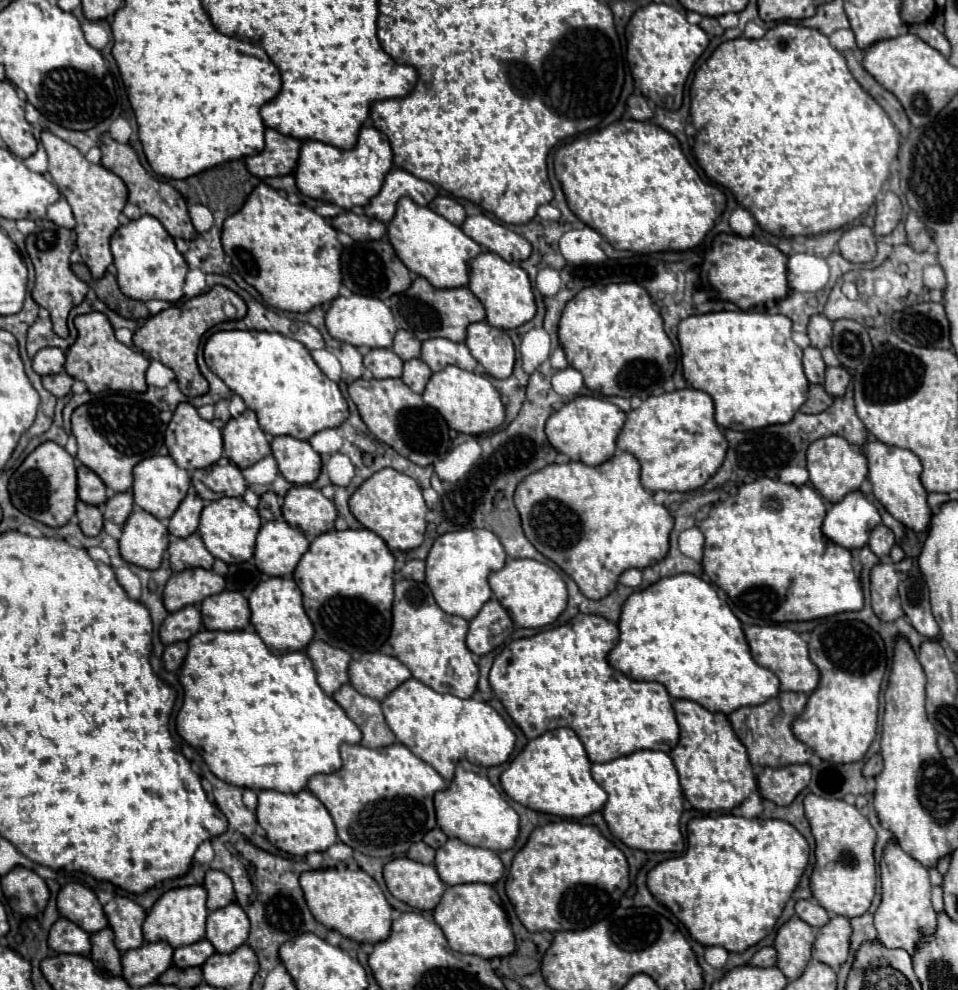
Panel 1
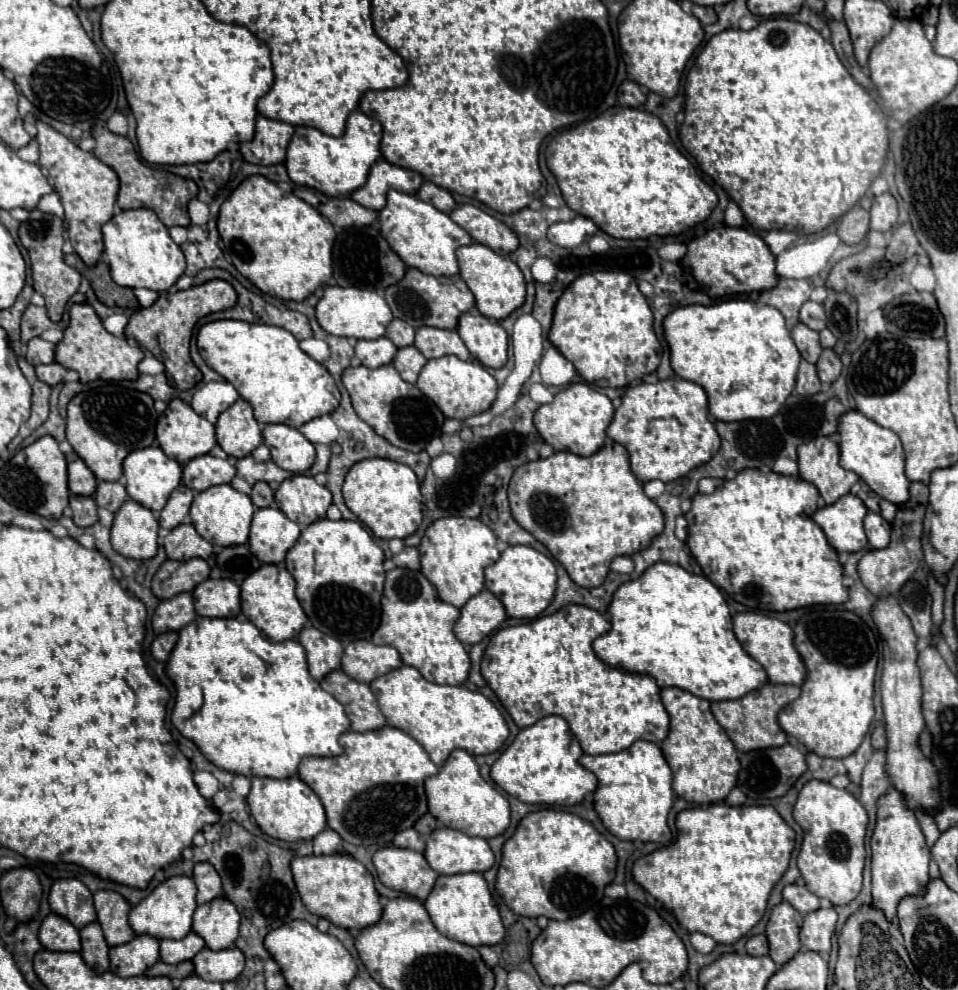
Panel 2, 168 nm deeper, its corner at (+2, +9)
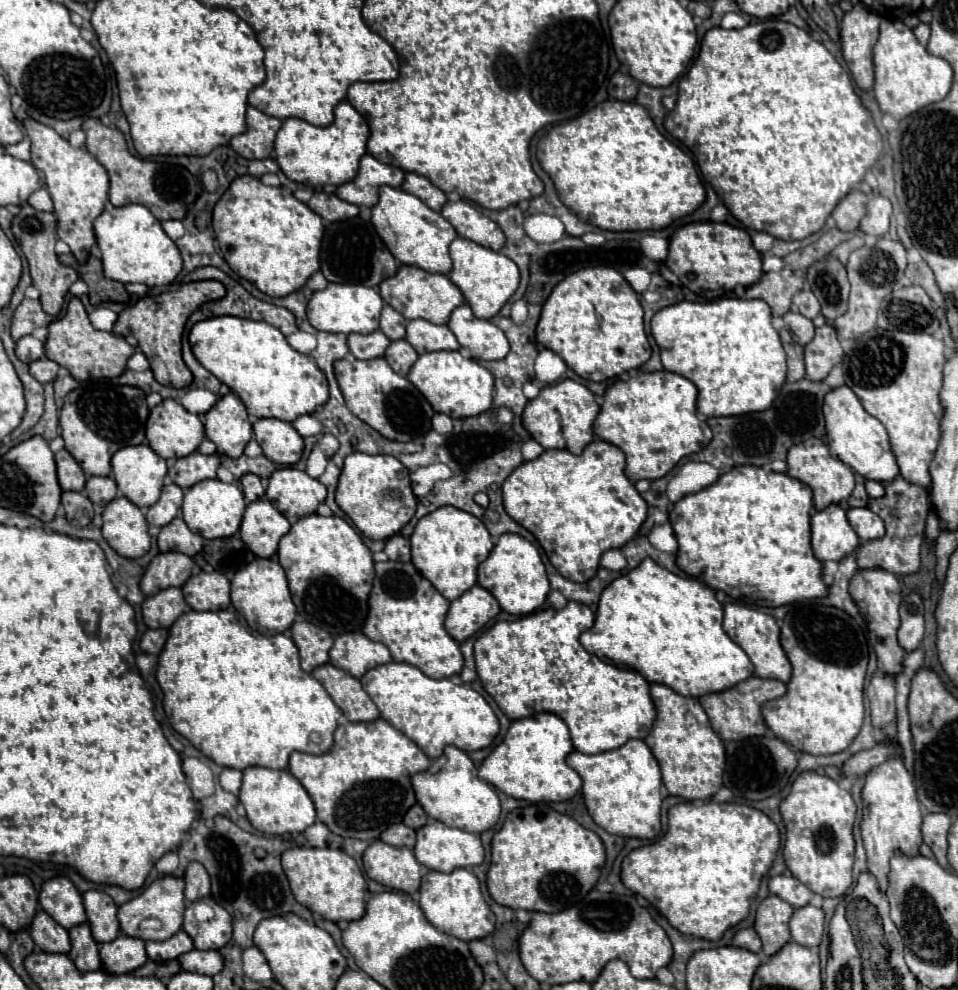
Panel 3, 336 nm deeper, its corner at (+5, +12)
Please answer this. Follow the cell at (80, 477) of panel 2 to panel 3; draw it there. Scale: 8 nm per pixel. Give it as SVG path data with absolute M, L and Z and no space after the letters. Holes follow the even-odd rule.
M60 450L54 454L54 460L56 460L56 474L58 474L60 488L82 492L86 486L86 476L84 476L82 468L78 466L78 462L70 456L70 452Z

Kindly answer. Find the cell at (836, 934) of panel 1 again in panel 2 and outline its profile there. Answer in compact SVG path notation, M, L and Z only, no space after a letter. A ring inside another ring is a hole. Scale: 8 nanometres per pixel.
M833 907L817 909L805 915L805 923L801 927L803 947L821 955L829 955L835 925L837 925L837 911Z

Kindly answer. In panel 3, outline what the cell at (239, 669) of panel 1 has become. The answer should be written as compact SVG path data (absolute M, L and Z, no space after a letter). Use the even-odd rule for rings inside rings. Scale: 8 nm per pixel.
M188 610L188 612L184 612L178 618L178 622L174 622L174 626L170 626L166 646L158 656L156 680L158 680L158 684L164 692L164 702L162 704L164 704L164 712L170 720L172 728L178 734L182 734L184 738L188 738L204 756L212 758L218 766L228 766L228 768L236 768L236 770L244 770L248 766L264 766L264 768L272 768L272 770L284 770L288 766L288 756L290 756L292 750L306 752L306 754L324 754L324 752L328 752L330 746L332 746L334 730L338 726L338 718L342 716L342 710L334 704L334 700L328 696L324 686L300 668L298 648L292 642L292 638L288 634L270 636L270 634L262 634L258 630L252 630L246 624L246 620L242 618L242 614L238 614L236 610L216 610L216 612Z

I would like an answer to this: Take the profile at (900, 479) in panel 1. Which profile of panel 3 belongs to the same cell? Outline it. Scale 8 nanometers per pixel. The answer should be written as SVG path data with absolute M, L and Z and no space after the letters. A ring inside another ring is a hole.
M848 386L832 388L824 398L822 412L826 422L828 446L834 458L842 460L864 478L872 478L878 482L890 482L898 476L898 466L896 466L894 454L890 452L890 440L884 424L862 408L862 402L852 388Z

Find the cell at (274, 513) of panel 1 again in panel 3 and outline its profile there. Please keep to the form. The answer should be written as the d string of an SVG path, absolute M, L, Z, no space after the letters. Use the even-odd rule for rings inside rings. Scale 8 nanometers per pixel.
M244 474L240 478L240 486L242 486L242 492L244 492L244 498L248 502L254 502L254 500L260 500L264 498L264 488L260 484L260 478L256 474Z

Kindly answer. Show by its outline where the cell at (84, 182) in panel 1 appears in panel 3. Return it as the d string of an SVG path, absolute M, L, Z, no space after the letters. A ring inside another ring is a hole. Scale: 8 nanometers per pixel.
M26 118L24 128L32 142L32 164L36 170L44 174L46 188L54 202L54 214L58 218L56 234L64 240L78 262L86 262L90 248L96 244L96 236L92 230L92 222L104 210L108 202L108 174L106 168L86 150L86 148L72 148L68 140L56 134L50 126L44 126L32 118Z

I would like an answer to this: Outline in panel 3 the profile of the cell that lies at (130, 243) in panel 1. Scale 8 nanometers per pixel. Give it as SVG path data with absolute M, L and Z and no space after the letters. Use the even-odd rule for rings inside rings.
M128 204L122 208L104 210L94 220L96 244L102 252L102 266L106 278L126 282L140 282L146 286L164 286L174 282L182 270L182 256L176 244L166 236L150 210L142 204Z

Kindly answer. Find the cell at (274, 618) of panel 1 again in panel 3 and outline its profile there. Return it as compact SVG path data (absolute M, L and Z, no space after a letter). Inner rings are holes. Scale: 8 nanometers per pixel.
M256 558L246 568L238 570L232 578L232 606L244 614L248 624L256 624L262 630L268 630L270 634L286 632L294 618L296 618L296 606L292 602L286 574L276 558Z

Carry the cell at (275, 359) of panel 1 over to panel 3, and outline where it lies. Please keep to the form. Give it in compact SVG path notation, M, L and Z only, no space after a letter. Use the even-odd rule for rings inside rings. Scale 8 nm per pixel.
M230 316L208 318L192 326L188 340L196 360L236 392L254 418L294 422L302 414L312 414L316 406L328 400L328 382L316 362L292 350L284 334L266 322Z

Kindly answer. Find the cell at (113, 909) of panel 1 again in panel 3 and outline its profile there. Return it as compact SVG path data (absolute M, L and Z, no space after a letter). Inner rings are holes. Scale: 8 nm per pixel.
M88 890L82 894L84 898L84 908L88 916L88 924L92 930L92 938L98 944L112 942L114 938L120 936L120 924L116 918L116 904L106 892L98 890Z

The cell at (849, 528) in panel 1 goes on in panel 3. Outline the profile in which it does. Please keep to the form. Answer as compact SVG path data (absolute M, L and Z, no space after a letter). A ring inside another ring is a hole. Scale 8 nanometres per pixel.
M832 504L812 516L810 538L814 556L820 562L840 562L858 548L858 536L846 520L846 512Z

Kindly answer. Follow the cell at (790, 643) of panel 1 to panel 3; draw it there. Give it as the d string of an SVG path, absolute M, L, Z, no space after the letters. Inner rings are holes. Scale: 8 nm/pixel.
M738 602L724 604L724 622L726 634L748 654L754 664L754 674L760 678L774 678L780 682L788 682L792 674L792 666L780 646L780 628L770 614Z

